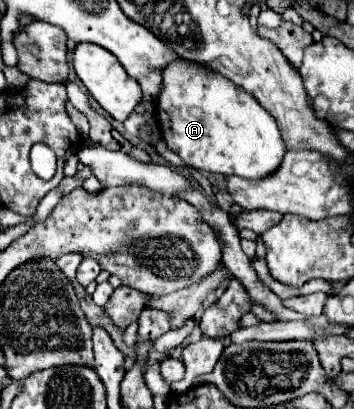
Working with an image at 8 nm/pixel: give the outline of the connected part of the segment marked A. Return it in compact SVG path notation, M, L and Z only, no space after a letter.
M178 58L162 70L162 86L156 98L154 116L166 146L188 166L224 176L264 178L272 174L286 152L276 120L258 100L240 90L220 72Z

